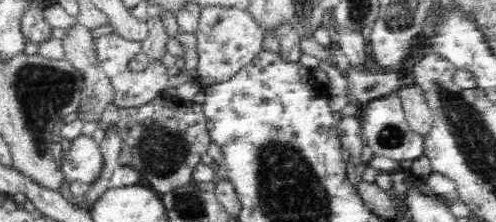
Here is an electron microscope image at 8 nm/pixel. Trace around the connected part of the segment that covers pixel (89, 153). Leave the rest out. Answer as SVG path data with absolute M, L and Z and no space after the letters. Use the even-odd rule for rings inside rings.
M79 135L72 140L69 150L61 154L59 165L67 181L79 181L91 187L104 175L105 158L100 143L92 136Z

